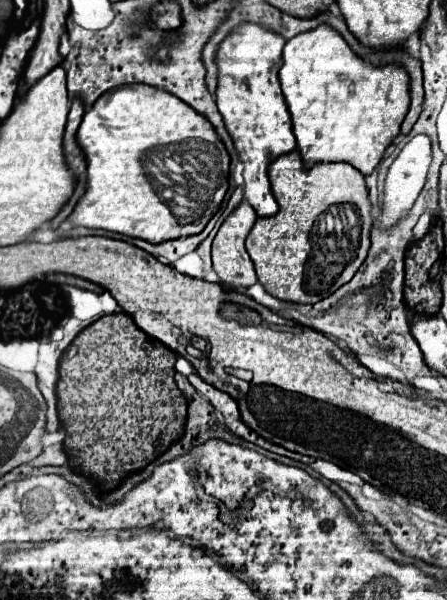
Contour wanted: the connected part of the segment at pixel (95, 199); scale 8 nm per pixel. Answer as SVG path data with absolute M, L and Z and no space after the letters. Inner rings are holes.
M137 83L103 93L97 103L85 111L75 137L87 161L85 193L67 217L75 227L105 229L161 243L201 233L227 193L229 155L225 145L217 139L213 125L203 115L189 109L187 103L157 87ZM157 191L167 191L167 205Z

